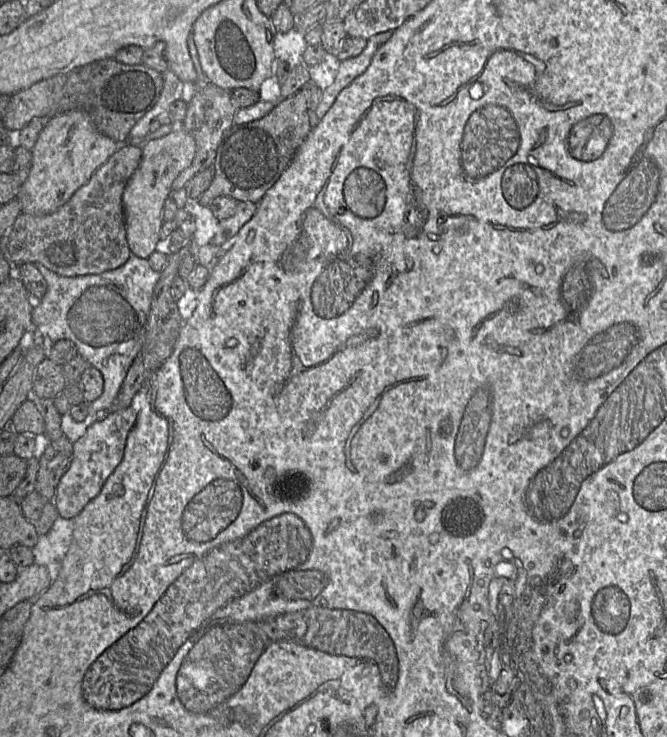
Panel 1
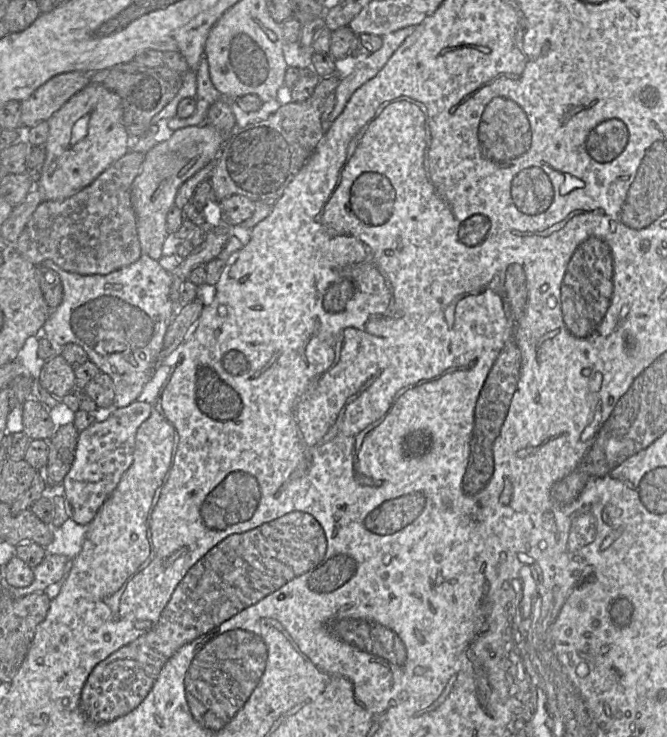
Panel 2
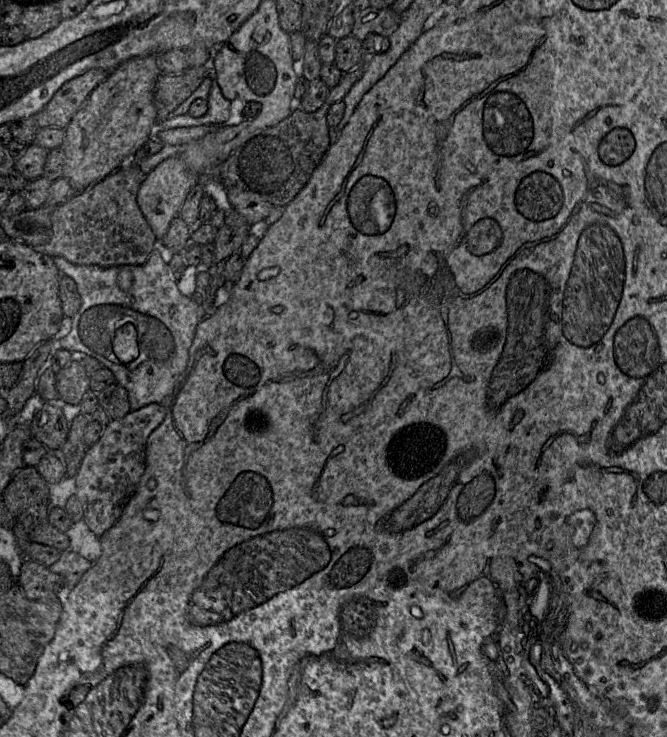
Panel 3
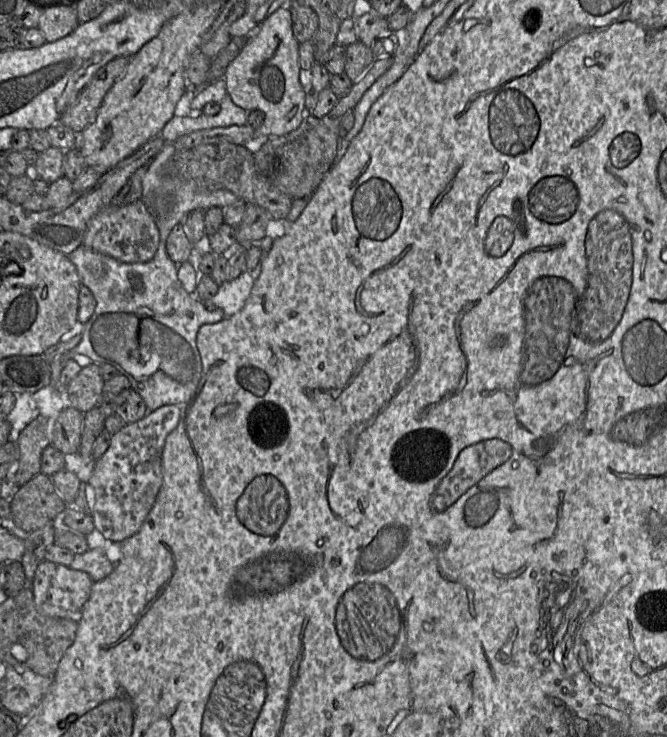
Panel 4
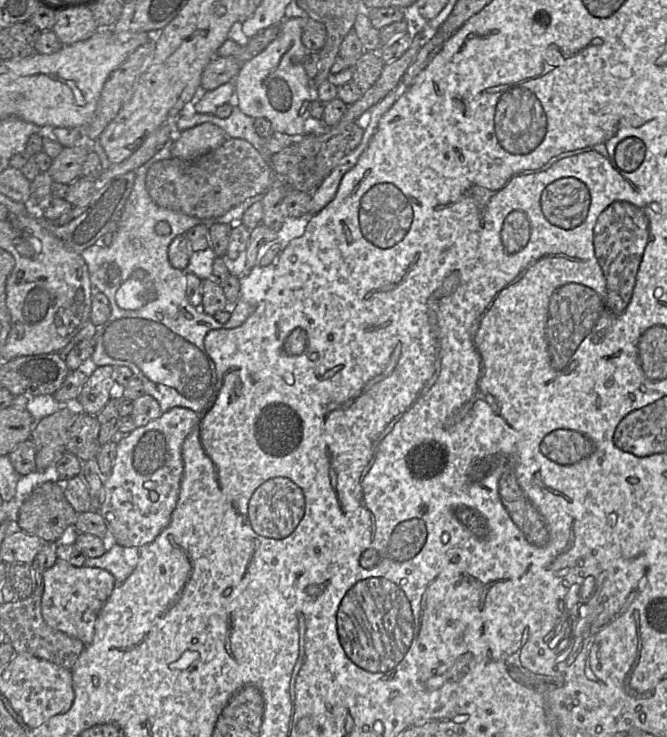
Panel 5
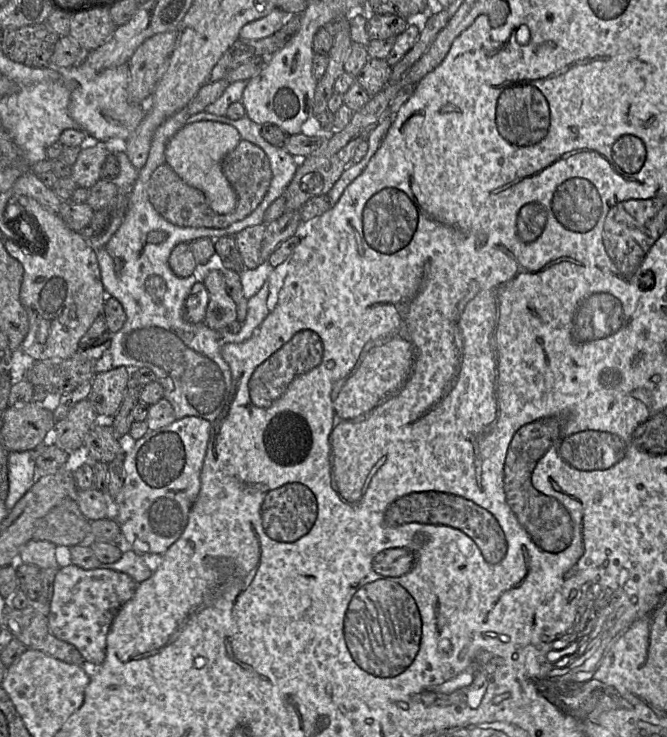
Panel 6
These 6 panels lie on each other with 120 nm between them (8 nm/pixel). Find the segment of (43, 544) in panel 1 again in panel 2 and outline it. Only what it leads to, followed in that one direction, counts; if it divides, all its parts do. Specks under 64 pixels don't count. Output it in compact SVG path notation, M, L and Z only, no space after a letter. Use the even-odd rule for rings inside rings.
M69 518L60 527L54 528L53 541L45 546L46 555L64 555L69 561L66 562L62 581L65 581L72 567L72 559L82 549L85 535L85 525L76 523Z

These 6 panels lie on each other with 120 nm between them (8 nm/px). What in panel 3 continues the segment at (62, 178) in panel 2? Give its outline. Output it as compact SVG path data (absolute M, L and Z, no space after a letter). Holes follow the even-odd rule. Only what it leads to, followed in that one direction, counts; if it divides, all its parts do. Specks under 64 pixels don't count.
M149 54L131 58L111 71L108 77L91 92L84 105L64 129L65 138L60 147L64 153L63 178L69 181L76 193L102 180L126 160L131 159L148 140L153 127L158 123L153 90L161 72L156 65L155 57L156 54Z

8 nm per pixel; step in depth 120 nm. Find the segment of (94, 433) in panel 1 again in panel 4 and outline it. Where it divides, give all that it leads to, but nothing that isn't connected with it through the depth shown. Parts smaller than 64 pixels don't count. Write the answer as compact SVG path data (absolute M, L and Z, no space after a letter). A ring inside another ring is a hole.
M164 405L148 412L139 421L126 424L111 437L104 455L95 461L88 483L94 488L92 518L95 529L112 542L138 532L152 509L163 482L162 457L167 436L177 427L181 411L177 405Z

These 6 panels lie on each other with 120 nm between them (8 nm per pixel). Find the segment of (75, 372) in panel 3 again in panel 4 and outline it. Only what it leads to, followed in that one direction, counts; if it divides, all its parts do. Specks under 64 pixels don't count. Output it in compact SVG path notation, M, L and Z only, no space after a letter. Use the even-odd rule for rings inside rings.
M91 363L83 367L79 374L65 388L71 407L81 413L96 408L100 397L104 394L104 379L99 365Z

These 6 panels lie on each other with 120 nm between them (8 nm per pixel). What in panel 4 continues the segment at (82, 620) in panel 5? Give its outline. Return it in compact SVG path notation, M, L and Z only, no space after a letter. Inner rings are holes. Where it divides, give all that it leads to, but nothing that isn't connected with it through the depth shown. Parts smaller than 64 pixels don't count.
M44 560L36 569L31 589L36 608L41 614L54 618L69 618L78 622L93 583L94 581L86 572Z

